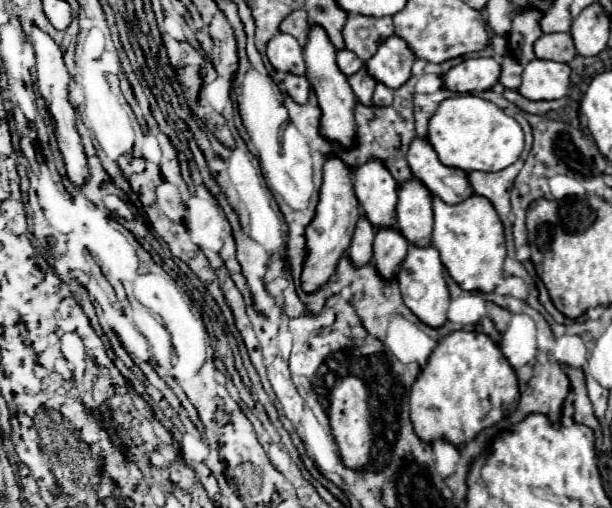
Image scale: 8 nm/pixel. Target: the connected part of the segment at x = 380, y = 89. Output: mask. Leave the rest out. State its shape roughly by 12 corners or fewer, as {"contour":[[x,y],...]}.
{"contour":[[377,83],[373,105],[387,107],[393,103],[393,91]]}

